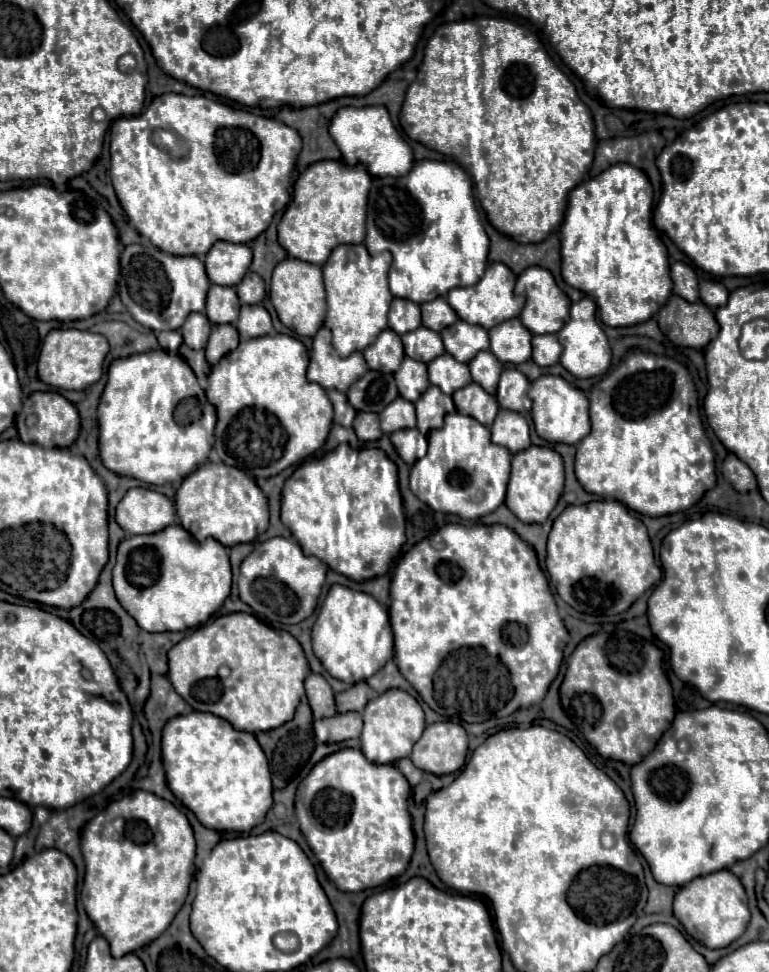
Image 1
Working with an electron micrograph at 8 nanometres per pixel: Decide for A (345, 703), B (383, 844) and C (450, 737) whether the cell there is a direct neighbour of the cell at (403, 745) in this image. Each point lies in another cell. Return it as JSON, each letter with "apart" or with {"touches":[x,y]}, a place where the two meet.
{"A":{"touches":[367,703]},"B":{"touches":[372,761]},"C":{"touches":[416,741]}}

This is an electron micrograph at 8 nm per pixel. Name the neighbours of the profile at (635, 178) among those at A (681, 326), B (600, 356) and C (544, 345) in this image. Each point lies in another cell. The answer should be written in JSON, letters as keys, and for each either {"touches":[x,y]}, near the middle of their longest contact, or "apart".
{"A":{"touches":[664,304]},"B":{"touches":[594,302]},"C":"apart"}

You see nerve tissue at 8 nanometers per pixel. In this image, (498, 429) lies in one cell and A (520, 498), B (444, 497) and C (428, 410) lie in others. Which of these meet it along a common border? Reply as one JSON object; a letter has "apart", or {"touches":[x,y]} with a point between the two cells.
{"A":{"touches":[522,450]},"B":{"touches":[497,443]},"C":"apart"}

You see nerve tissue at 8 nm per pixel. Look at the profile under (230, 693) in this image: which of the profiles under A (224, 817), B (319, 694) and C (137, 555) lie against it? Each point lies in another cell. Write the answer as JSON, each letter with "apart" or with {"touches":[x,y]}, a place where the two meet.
{"A":{"touches":[224,719]},"B":{"touches":[303,684]},"C":{"touches":[205,622]}}

